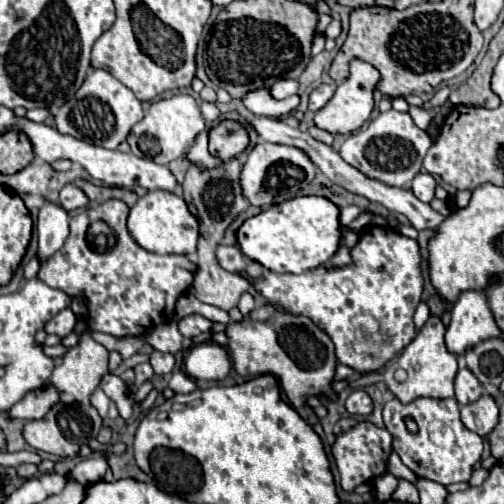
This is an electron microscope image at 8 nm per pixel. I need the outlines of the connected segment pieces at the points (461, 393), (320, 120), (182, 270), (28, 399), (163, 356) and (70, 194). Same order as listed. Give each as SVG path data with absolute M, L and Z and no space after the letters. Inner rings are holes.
M461 367L457 371L457 377L455 377L455 397L457 397L457 401L461 405L473 403L481 395L483 395L483 385L479 383L479 379L467 367Z
M353 59L349 63L349 77L337 87L337 91L329 99L329 103L315 113L315 125L319 129L325 129L325 131L333 133L333 135L337 135L337 133L341 133L341 135L355 133L369 119L369 115L375 107L373 93L375 93L379 81L381 81L381 73L371 63L361 61L361 59Z
M109 199L99 207L83 211L79 217L75 215L69 223L71 233L65 247L61 247L61 251L57 251L49 263L41 265L37 273L37 277L49 287L61 289L69 297L85 297L89 305L89 331L109 333L113 337L145 335L151 331L151 327L171 321L175 317L175 303L183 293L189 291L197 269L197 263L185 255L157 255L145 251L129 235L127 215L129 207L119 199ZM97 219L103 219L117 235L115 249L109 249L107 253L93 251L87 239L83 239L83 231L87 231Z
M47 385L45 389L37 389L25 395L25 399L11 407L9 415L15 419L41 419L57 401L59 391L53 385Z
M153 351L149 363L151 363L151 367L155 369L157 375L167 375L167 373L171 373L173 367L175 367L175 359L173 359L173 355L169 355L169 353L161 353L161 351Z
M65 185L59 193L59 201L63 205L63 209L71 211L71 209L79 209L79 207L85 207L89 203L89 199L85 197L85 193L75 187L75 185Z

